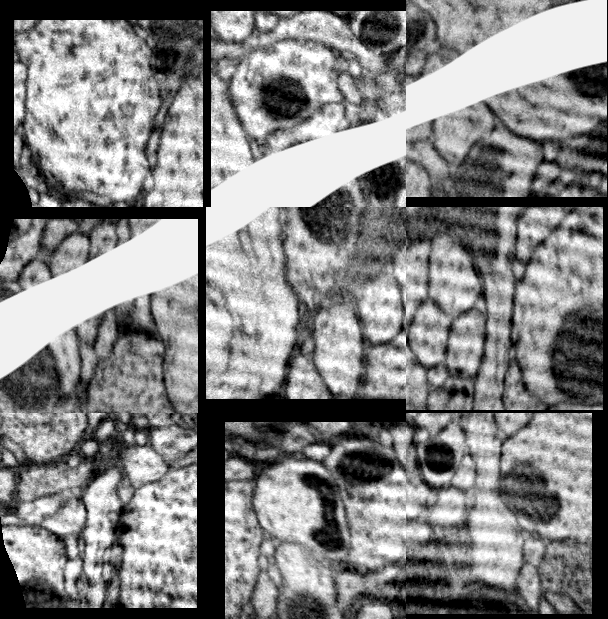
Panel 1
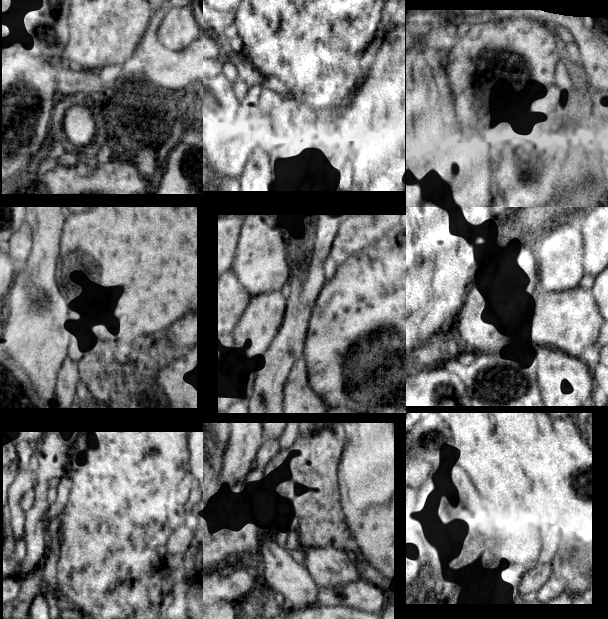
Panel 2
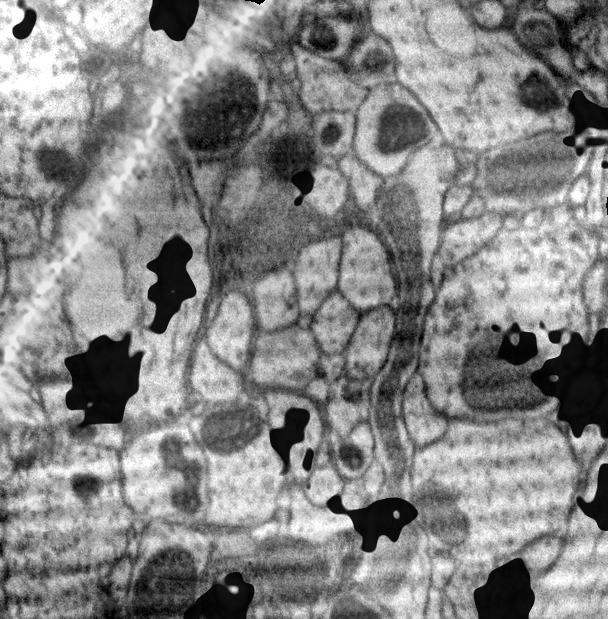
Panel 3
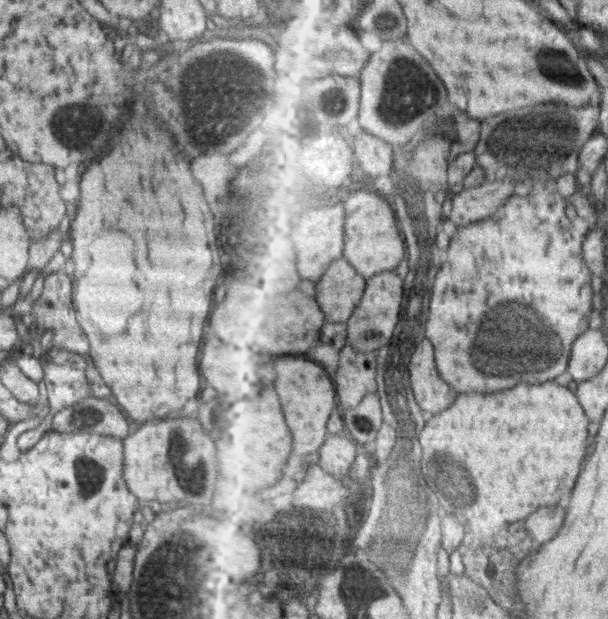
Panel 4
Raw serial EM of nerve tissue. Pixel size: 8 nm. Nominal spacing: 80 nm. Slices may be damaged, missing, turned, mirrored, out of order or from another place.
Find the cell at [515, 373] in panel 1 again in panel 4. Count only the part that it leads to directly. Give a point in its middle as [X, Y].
[433, 394]

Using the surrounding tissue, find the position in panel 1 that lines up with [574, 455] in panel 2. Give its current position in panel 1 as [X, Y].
[550, 0]

